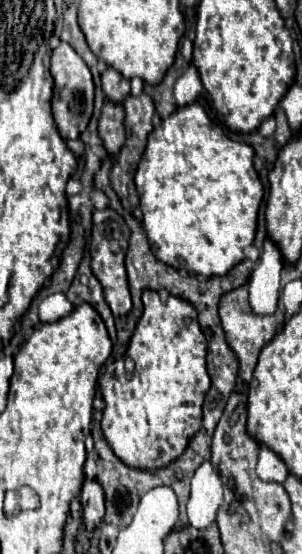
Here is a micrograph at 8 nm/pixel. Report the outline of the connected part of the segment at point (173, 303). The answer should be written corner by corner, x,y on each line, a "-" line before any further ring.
145,290
143,316
137,322
127,350
127,356
135,362
135,370
131,374
105,372
99,378
99,390
107,404
101,420
103,436
107,444
113,448
113,454
121,458
123,464
155,472
157,468
165,468
165,464
171,464
173,460
177,460
177,456
181,456
181,452
185,452
191,436
195,436
201,428
201,406
211,386
205,366
205,354
207,340
199,328
197,310
193,308
193,304
177,296
163,296
153,290

